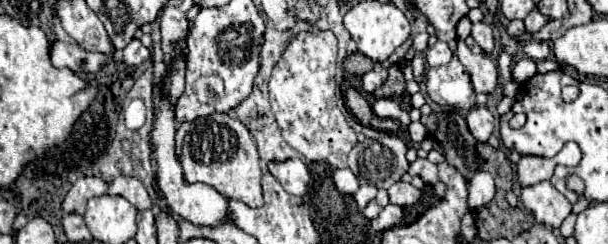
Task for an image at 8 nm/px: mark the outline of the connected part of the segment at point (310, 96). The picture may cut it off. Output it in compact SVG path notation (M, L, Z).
M331 31L299 33L271 73L269 101L283 139L305 161L327 161L331 167L347 167L347 155L357 145L357 135L337 109L336 60L337 39Z

